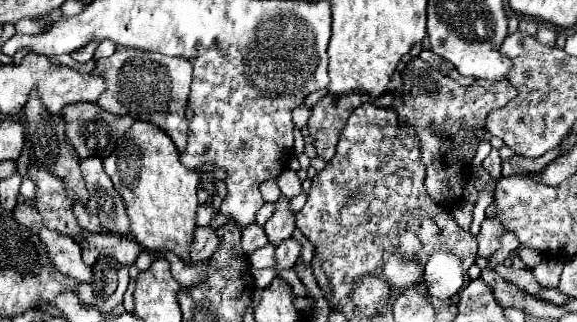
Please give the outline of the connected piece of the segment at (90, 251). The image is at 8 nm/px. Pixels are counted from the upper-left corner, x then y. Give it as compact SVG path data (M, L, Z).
M85 231L77 237L77 245L83 251L83 261L93 267L97 257L109 255L117 259L121 265L133 265L143 251L141 245L137 245L127 235L115 235L115 233L91 233Z

